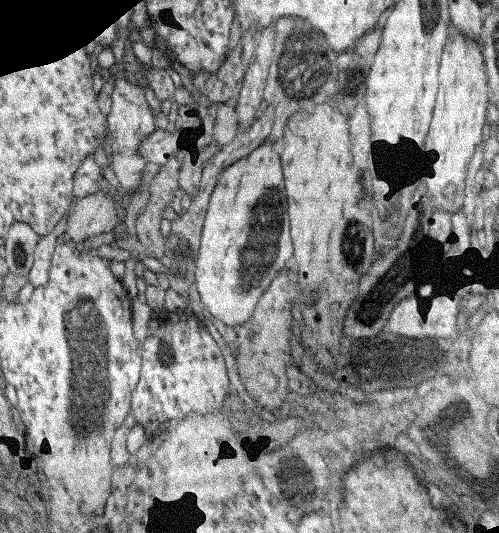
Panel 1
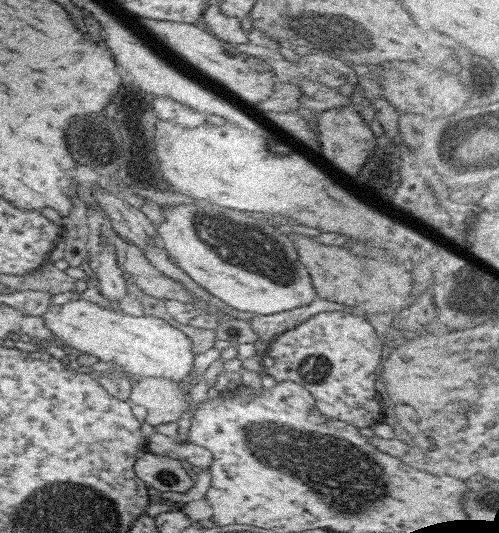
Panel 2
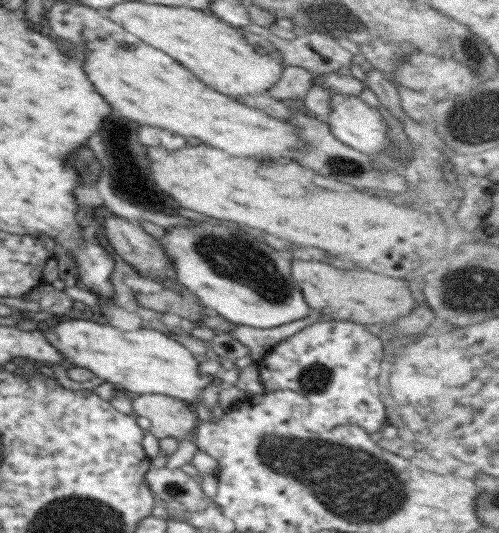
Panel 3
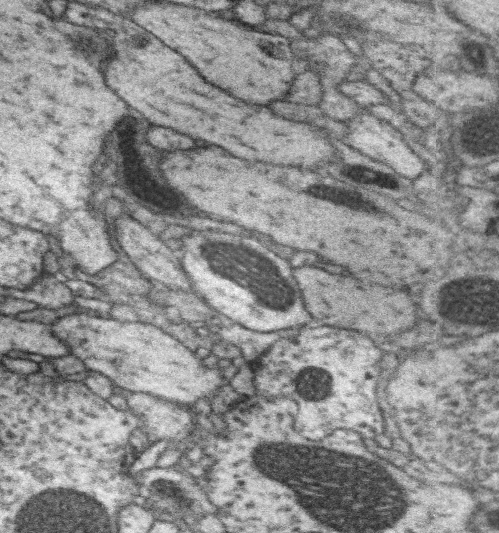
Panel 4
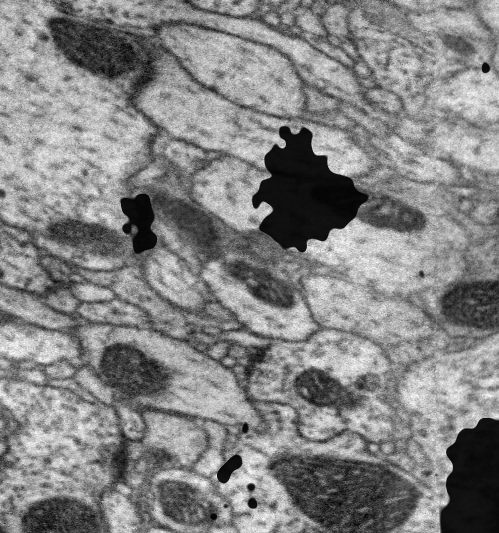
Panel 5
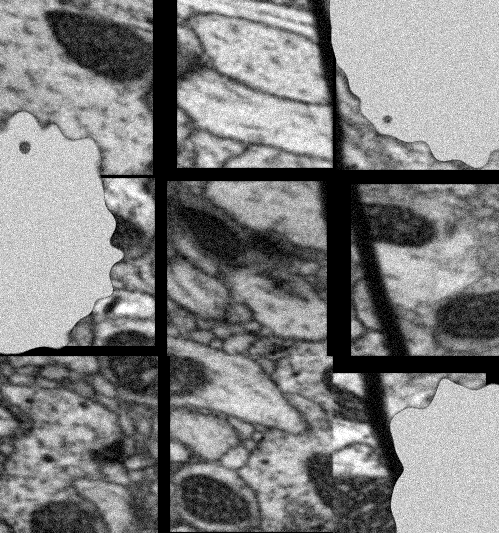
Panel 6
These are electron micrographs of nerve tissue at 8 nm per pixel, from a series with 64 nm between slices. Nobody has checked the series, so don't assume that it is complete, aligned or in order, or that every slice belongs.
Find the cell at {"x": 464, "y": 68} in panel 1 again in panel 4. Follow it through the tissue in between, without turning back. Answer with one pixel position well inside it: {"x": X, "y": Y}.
{"x": 257, "y": 67}

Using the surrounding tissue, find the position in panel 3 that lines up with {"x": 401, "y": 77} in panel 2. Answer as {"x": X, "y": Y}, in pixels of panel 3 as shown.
{"x": 399, "y": 58}

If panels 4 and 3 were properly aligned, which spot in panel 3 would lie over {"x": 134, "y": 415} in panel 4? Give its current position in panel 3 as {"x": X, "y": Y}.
{"x": 141, "y": 420}

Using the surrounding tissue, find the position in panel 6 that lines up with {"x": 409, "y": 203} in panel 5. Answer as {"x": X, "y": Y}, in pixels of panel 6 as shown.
{"x": 412, "y": 213}

